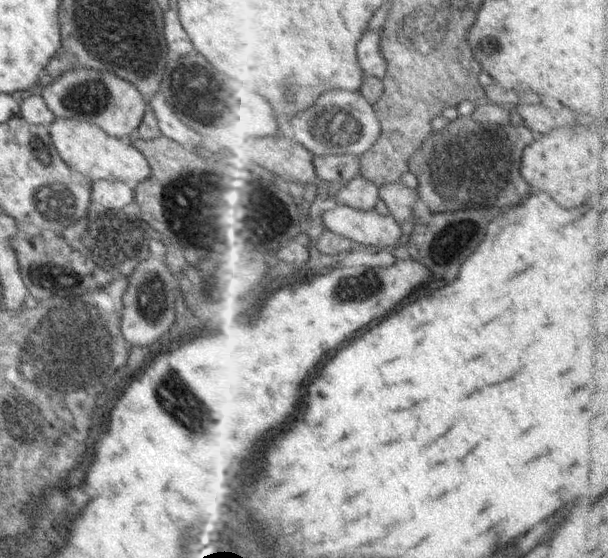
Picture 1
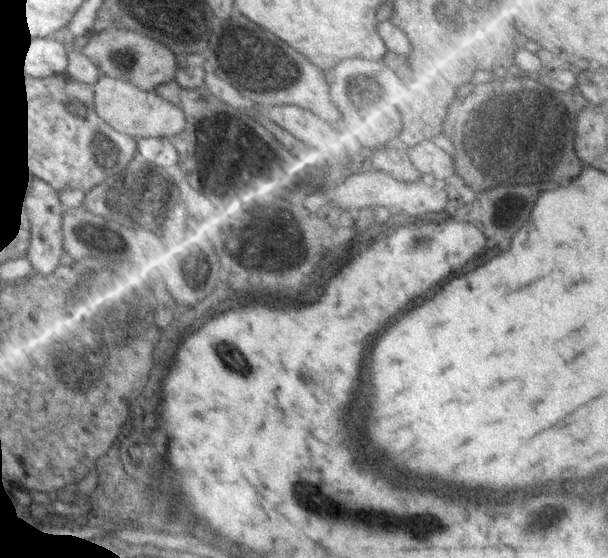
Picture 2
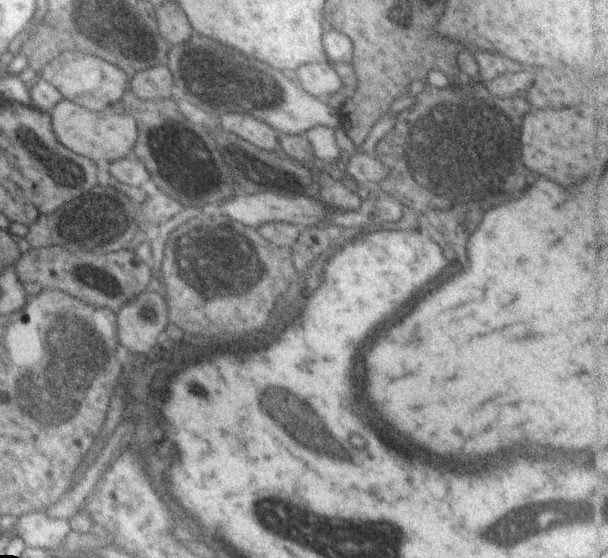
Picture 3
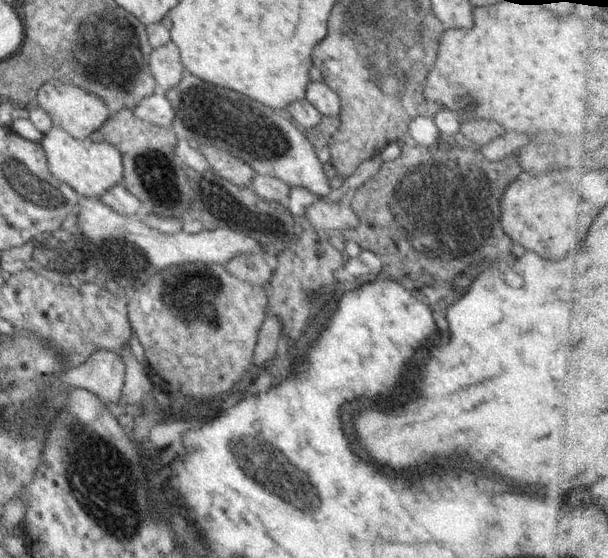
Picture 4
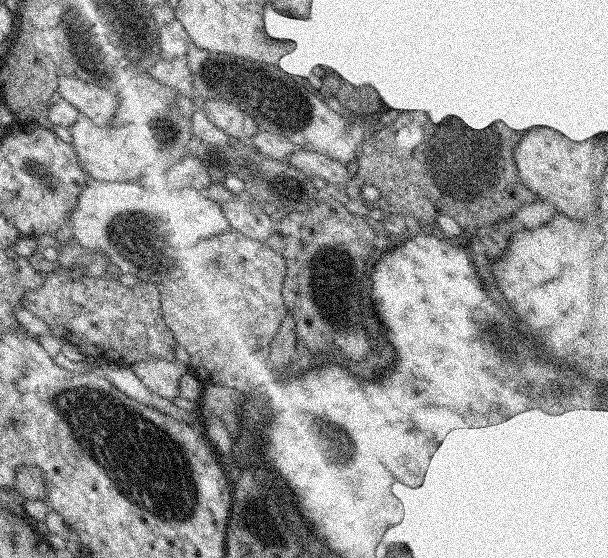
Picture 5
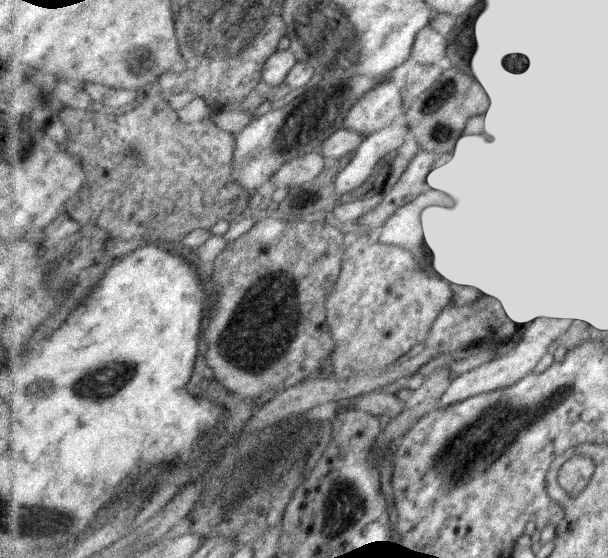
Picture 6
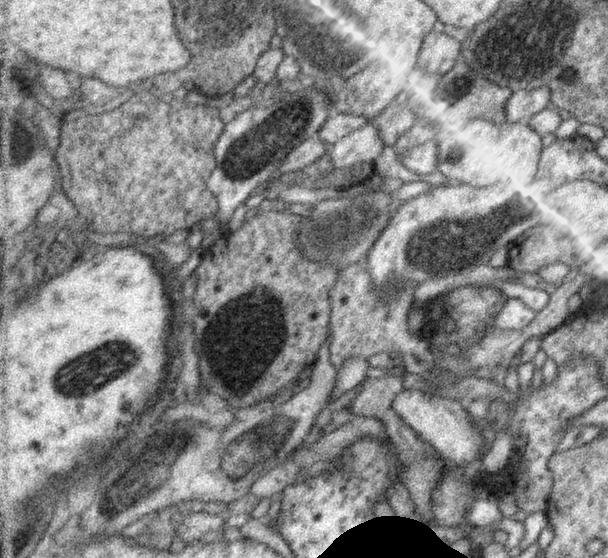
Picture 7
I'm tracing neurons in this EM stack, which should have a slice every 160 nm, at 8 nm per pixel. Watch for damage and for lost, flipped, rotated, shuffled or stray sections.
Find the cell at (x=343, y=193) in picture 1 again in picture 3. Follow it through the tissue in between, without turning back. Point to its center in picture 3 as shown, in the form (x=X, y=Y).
(x=333, y=192)

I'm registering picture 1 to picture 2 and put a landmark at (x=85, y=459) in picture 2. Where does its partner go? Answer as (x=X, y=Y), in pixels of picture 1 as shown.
(x=41, y=514)

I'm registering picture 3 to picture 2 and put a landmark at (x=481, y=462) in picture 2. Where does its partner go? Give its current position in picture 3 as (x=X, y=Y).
(x=448, y=471)

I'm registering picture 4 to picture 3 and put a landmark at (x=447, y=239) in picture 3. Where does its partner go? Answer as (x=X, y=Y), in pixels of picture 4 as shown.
(x=423, y=295)

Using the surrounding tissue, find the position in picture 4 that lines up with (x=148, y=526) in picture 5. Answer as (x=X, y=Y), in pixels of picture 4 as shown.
(x=102, y=540)

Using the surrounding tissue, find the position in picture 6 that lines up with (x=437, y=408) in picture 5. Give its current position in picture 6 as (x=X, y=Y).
(x=166, y=415)

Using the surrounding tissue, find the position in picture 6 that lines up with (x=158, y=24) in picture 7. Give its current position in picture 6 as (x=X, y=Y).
(x=165, y=30)

